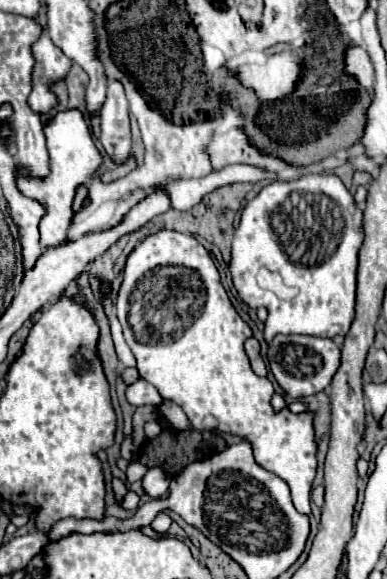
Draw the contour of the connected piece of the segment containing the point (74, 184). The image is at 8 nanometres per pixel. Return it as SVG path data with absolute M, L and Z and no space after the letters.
M81 109L57 111L53 117L45 121L43 133L47 137L51 173L47 177L31 177L27 169L17 169L17 189L25 197L35 199L45 207L45 215L41 217L41 223L39 223L41 245L63 245L67 243L67 233L75 217L75 211L73 211L75 193L81 185L89 183L93 173L97 173L97 169L103 163L103 155L95 147L95 139L91 135L89 123Z

